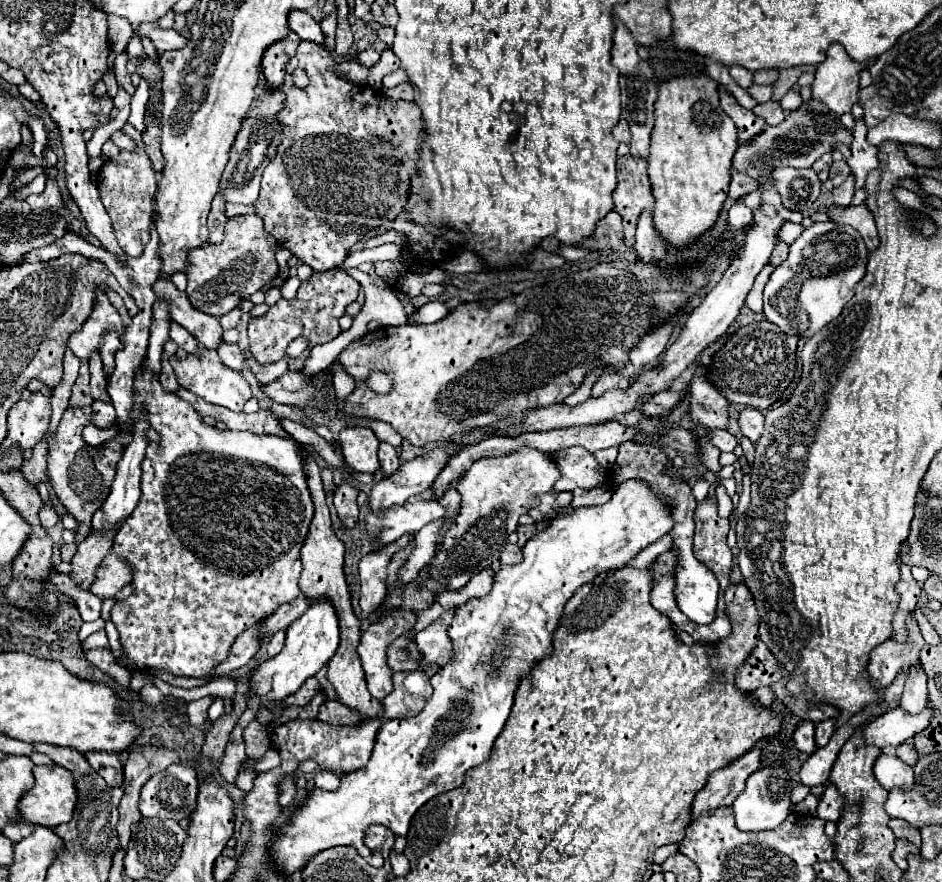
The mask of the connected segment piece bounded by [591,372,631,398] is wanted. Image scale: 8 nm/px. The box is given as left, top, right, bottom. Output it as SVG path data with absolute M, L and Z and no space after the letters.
M605 372L603 376L599 376L599 380L593 384L593 390L591 390L591 396L597 398L597 396L603 396L607 390L611 388L617 388L617 390L627 390L631 384L625 376L617 374L617 372Z

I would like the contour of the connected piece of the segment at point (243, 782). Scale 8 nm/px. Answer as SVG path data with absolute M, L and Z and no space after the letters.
M245 770L245 772L239 772L239 776L235 778L235 784L237 788L241 788L243 792L249 792L253 788L253 778L257 776L257 772L253 770Z

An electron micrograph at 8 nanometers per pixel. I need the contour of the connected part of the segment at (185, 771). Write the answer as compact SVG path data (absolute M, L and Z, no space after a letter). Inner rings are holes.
M171 764L163 774L155 774L147 780L139 808L147 818L173 818L179 822L195 810L197 794L199 782L195 770L185 764Z

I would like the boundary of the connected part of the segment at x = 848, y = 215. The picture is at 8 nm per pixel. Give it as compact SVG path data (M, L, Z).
M859 204L859 206L849 206L849 208L831 206L829 216L831 216L831 220L833 220L833 222L853 226L853 228L861 234L861 238L865 240L865 244L867 244L869 252L877 250L877 246L879 246L877 226L875 226L873 214L865 208L865 204Z

